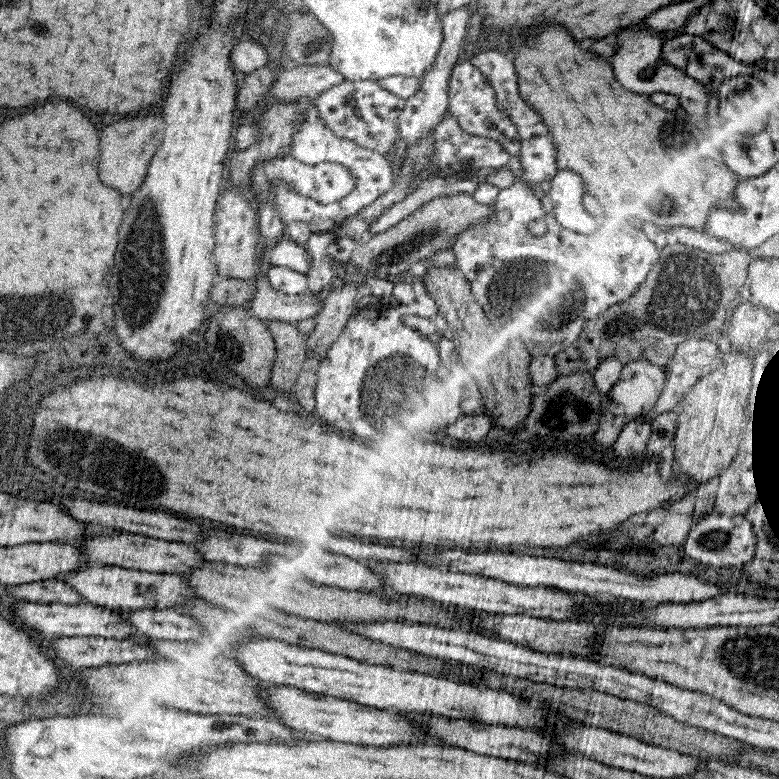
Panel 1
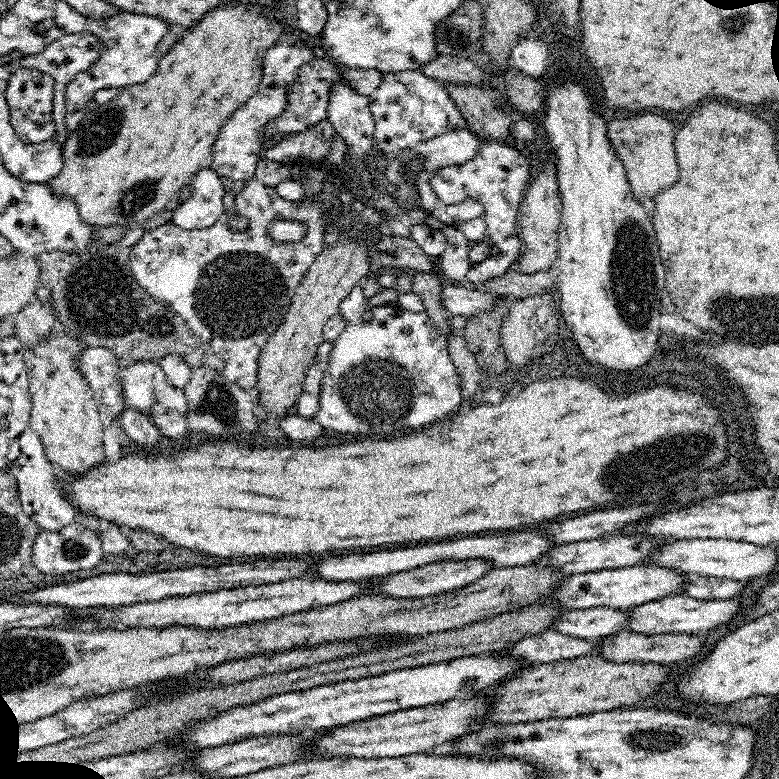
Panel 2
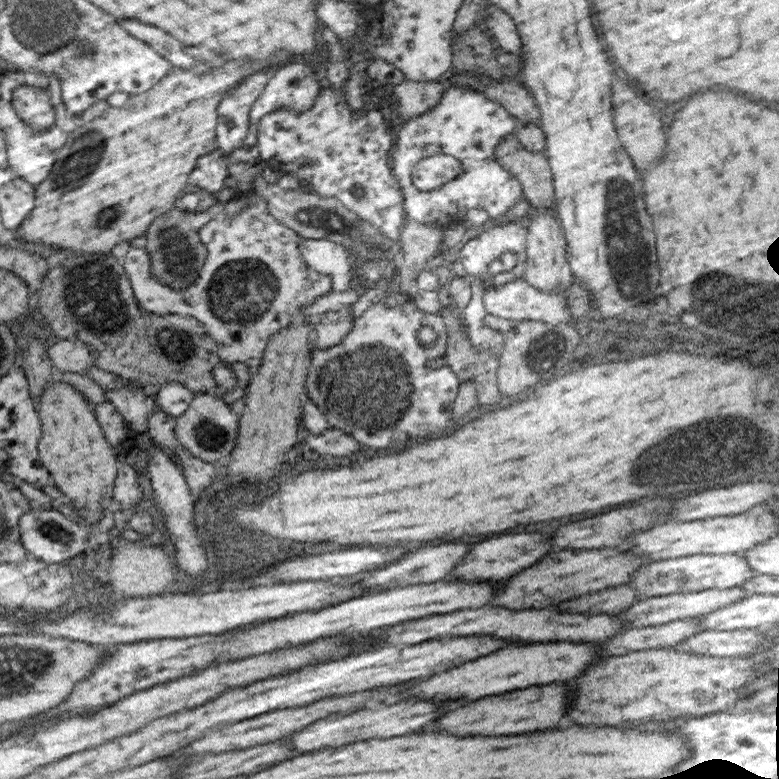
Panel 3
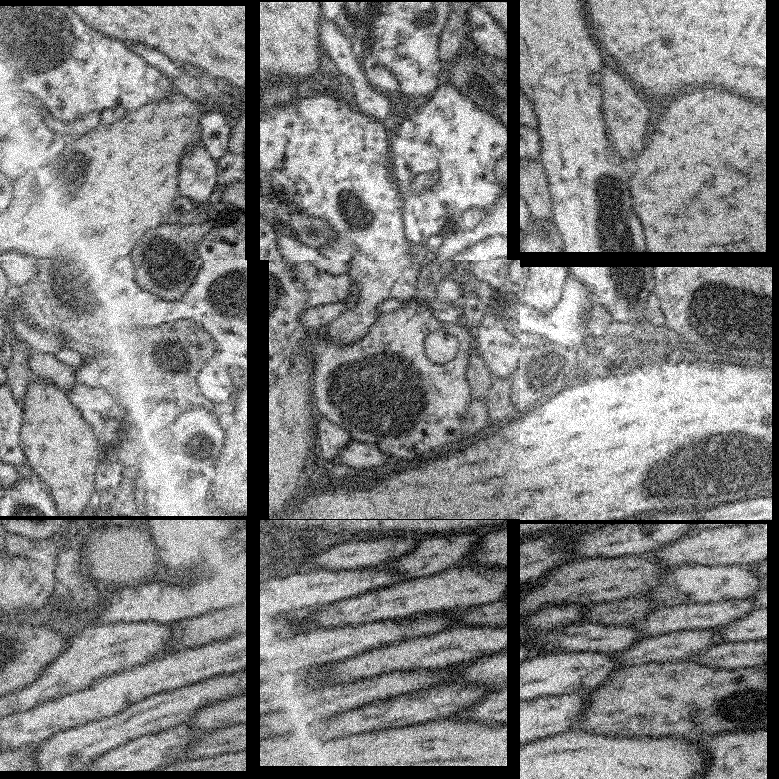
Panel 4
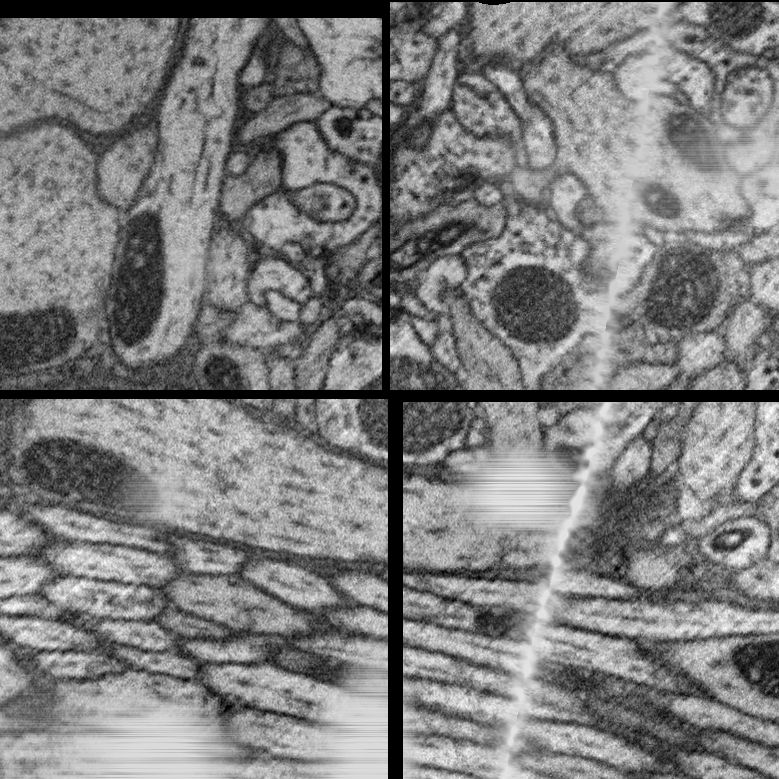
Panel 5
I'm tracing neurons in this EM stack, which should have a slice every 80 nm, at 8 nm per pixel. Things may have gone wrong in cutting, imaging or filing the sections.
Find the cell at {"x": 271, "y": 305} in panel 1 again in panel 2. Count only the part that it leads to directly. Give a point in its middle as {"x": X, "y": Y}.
{"x": 459, "y": 299}

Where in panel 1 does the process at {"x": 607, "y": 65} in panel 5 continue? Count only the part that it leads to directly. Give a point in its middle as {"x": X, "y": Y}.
{"x": 672, "y": 18}

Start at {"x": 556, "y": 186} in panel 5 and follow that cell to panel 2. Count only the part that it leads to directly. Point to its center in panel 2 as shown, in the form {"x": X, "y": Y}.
{"x": 198, "y": 213}

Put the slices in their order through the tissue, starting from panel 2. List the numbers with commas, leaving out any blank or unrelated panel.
2, 1, 5, 3, 4

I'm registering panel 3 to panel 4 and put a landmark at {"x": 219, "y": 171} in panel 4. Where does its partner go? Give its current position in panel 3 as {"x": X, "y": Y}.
{"x": 230, "y": 156}

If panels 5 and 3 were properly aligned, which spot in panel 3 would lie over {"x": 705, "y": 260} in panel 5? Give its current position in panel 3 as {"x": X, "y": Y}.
{"x": 74, "y": 270}

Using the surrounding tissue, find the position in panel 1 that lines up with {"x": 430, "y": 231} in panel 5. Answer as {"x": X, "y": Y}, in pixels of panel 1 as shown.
{"x": 428, "y": 224}

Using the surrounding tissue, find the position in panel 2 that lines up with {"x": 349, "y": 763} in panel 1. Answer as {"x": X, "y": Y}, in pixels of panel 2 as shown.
{"x": 434, "y": 768}

